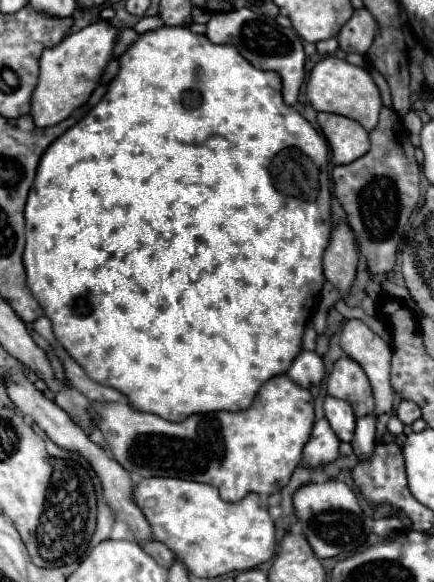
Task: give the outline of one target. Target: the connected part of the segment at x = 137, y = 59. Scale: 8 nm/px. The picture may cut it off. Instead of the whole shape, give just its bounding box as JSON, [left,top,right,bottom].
[23,27,332,421]

